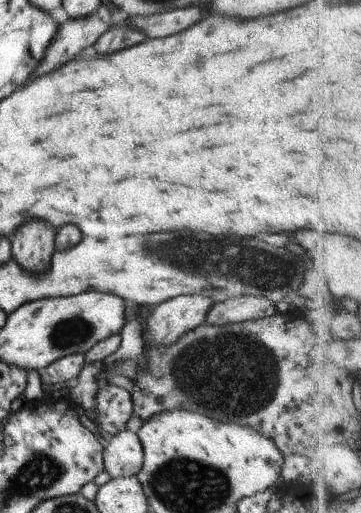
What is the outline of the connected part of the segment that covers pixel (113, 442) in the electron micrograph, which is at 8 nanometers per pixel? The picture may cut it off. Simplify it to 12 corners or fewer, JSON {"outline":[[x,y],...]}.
{"outline":[[118,432],[103,443],[111,479],[136,475],[142,448],[136,433]]}

